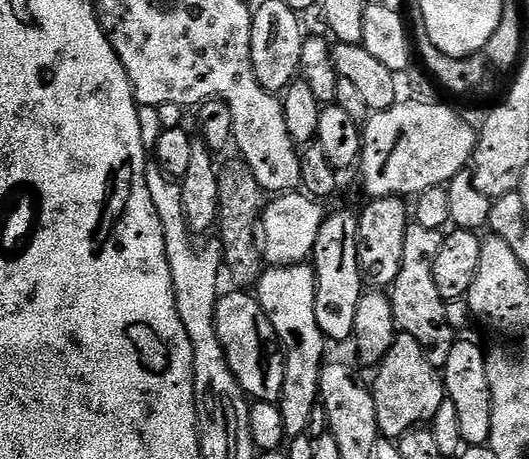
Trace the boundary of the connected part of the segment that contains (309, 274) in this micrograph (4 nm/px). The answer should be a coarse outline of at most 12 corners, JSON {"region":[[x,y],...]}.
{"region":[[308,262],[262,270],[255,298],[285,353],[289,437],[310,430],[327,340]]}

